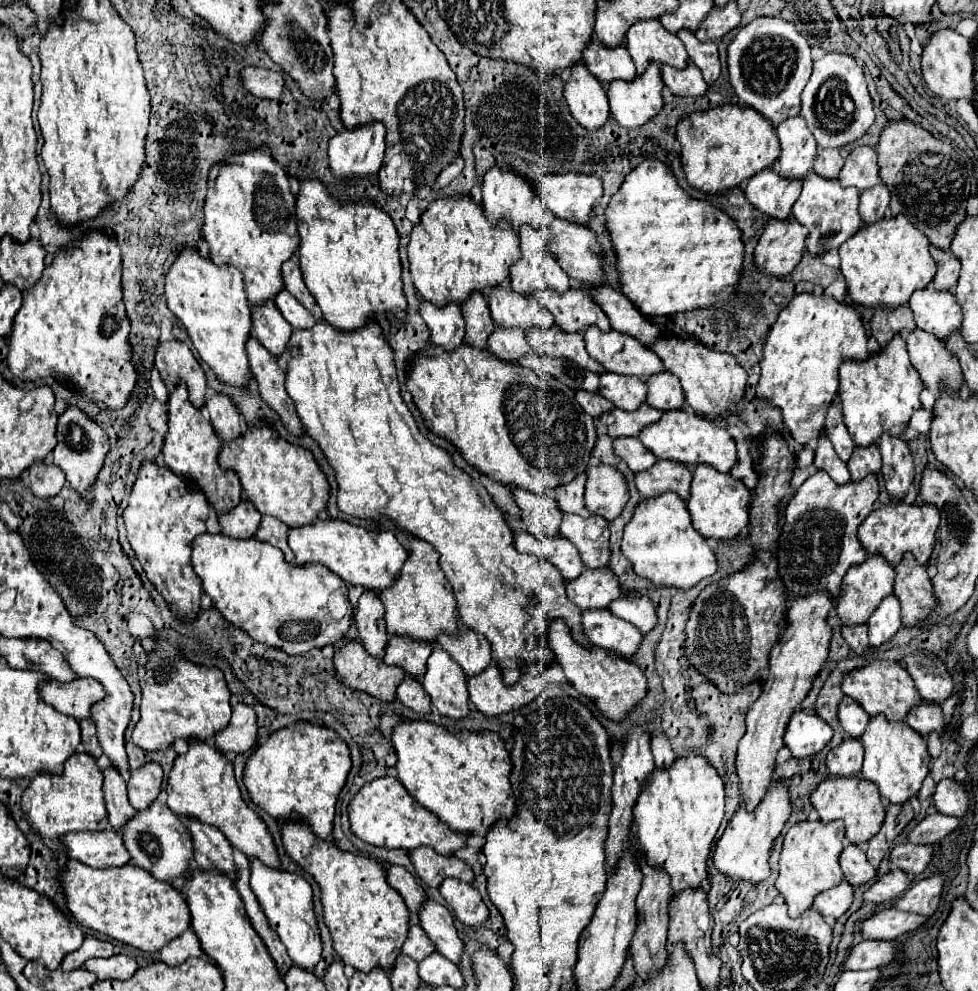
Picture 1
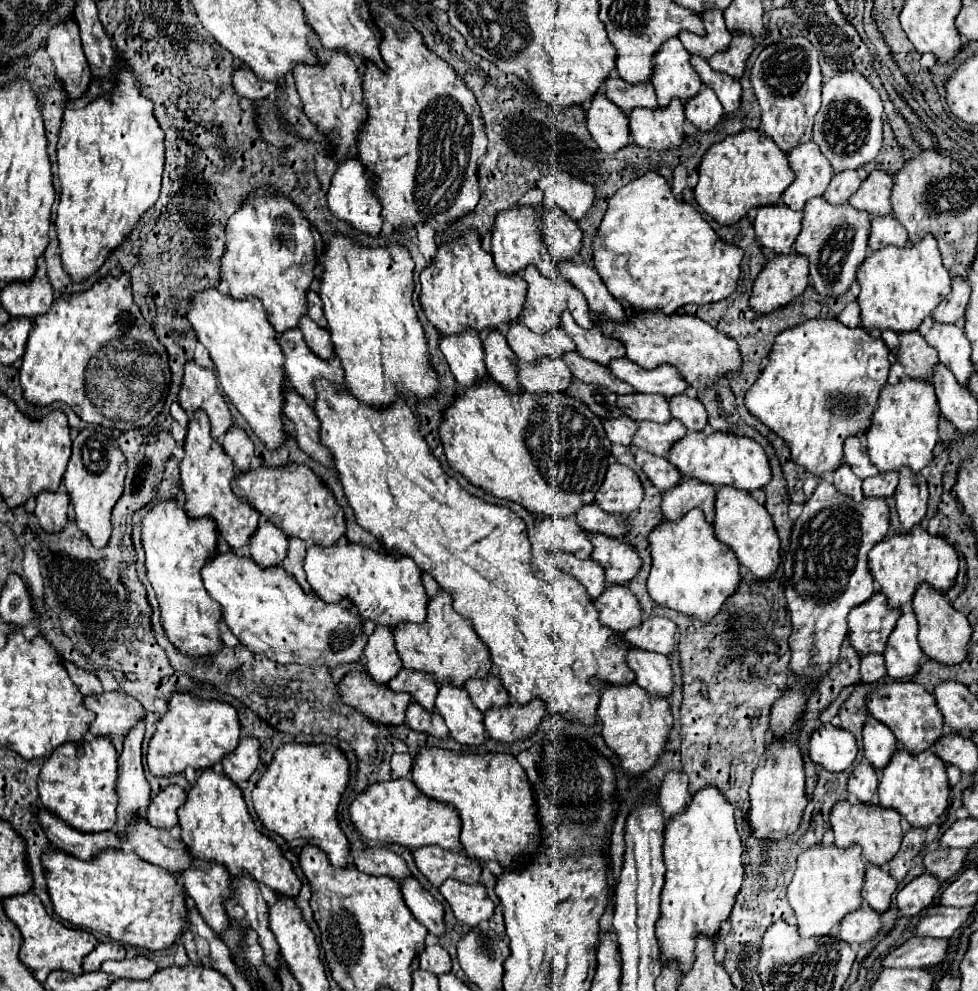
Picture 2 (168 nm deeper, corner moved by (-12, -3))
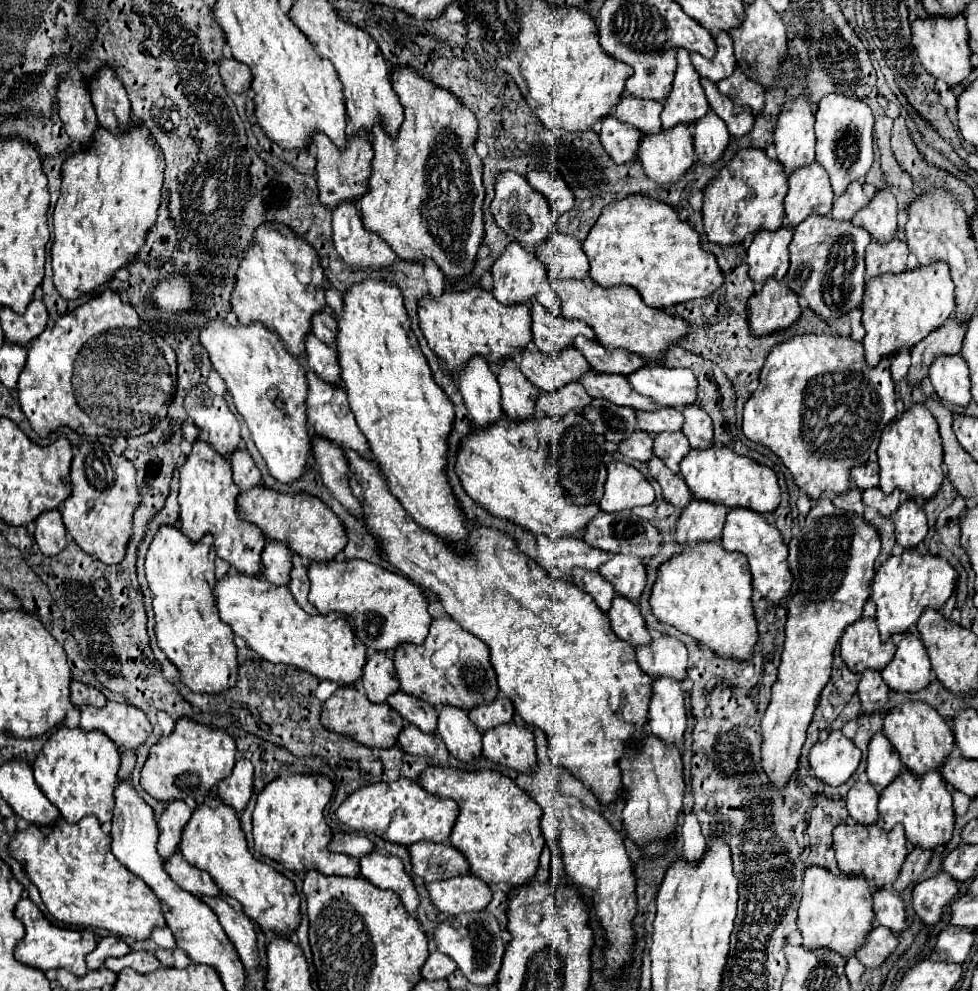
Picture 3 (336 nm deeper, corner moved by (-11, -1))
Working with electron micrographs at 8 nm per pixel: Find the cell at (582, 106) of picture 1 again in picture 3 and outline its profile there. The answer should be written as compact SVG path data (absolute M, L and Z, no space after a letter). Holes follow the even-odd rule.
M607 116L601 122L599 138L605 152L611 156L615 164L627 164L637 156L643 134L633 126L627 126L623 122L617 122L617 118Z

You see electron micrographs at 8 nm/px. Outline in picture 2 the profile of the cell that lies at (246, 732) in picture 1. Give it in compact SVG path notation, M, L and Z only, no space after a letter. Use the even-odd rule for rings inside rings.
M254 736L240 738L236 750L232 750L228 756L222 760L222 770L232 778L236 784L244 782L250 778L250 774L256 770L260 762L260 742Z

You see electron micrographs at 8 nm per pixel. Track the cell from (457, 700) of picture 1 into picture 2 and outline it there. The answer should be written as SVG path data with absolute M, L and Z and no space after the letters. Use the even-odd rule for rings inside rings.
M440 684L436 710L444 718L450 736L460 744L482 744L486 740L484 714L472 704L466 688L452 688L452 684Z

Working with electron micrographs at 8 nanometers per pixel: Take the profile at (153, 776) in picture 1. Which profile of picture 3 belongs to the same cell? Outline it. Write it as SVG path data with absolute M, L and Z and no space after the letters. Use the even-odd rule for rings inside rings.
M175 800L169 802L165 812L161 814L157 826L159 826L159 844L157 850L161 854L163 860L171 858L171 854L179 852L179 842L181 842L181 832L185 828L185 824L191 818L191 810L185 802Z

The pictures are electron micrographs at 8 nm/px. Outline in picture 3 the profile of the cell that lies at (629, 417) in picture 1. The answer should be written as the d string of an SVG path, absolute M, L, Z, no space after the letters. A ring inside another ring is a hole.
M663 432L655 436L655 456L661 458L673 474L679 474L679 462L689 454L691 446L683 432Z

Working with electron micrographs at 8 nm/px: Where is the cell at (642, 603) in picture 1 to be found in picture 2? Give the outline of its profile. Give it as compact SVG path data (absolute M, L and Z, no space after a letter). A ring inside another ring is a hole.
M650 616L640 622L640 628L630 628L624 638L636 648L668 656L674 648L674 632L676 624L672 620L662 616Z

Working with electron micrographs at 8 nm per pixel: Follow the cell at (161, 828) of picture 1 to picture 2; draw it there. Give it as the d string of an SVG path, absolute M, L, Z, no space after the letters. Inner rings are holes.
M196 860L196 868L188 868L182 876L186 894L196 902L200 916L216 932L228 926L228 916L222 898L228 896L230 876L222 864L208 864L208 860Z

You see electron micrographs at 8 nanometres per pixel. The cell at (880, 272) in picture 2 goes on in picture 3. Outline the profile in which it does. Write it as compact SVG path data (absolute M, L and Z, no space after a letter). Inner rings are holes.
M937 262L935 266L921 266L913 272L901 274L883 274L873 278L863 296L861 312L863 312L863 348L865 360L869 366L877 366L879 358L895 356L901 348L913 350L925 336L933 330L941 328L943 322L955 310L955 294L953 282L945 262Z

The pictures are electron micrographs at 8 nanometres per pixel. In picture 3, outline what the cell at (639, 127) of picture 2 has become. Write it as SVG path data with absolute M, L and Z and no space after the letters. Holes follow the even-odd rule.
M675 126L655 136L643 136L639 146L641 166L649 180L659 186L677 184L695 164L693 138L687 126Z

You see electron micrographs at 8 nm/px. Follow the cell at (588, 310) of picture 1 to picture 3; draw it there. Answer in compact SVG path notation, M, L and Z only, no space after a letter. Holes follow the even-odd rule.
M583 336L575 340L575 348L599 374L629 376L645 366L645 360L639 354L633 354L629 350L607 350L597 340L587 340Z

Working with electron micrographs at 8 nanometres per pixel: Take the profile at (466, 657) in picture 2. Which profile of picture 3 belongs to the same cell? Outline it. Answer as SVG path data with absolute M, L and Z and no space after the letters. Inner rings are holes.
M435 620L427 640L421 646L399 646L393 654L393 662L401 690L431 706L457 706L461 710L473 710L475 706L491 704L499 692L487 644L453 620Z

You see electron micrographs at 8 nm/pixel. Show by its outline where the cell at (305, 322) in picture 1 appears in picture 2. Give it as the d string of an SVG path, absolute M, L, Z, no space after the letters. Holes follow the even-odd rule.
M302 316L302 318L300 318L298 328L302 330L304 340L306 340L306 344L310 346L312 352L316 352L316 354L318 354L320 358L324 358L324 360L328 360L328 358L334 356L330 332L328 332L326 328L318 326L318 324L316 324L312 318L308 318L308 316Z

